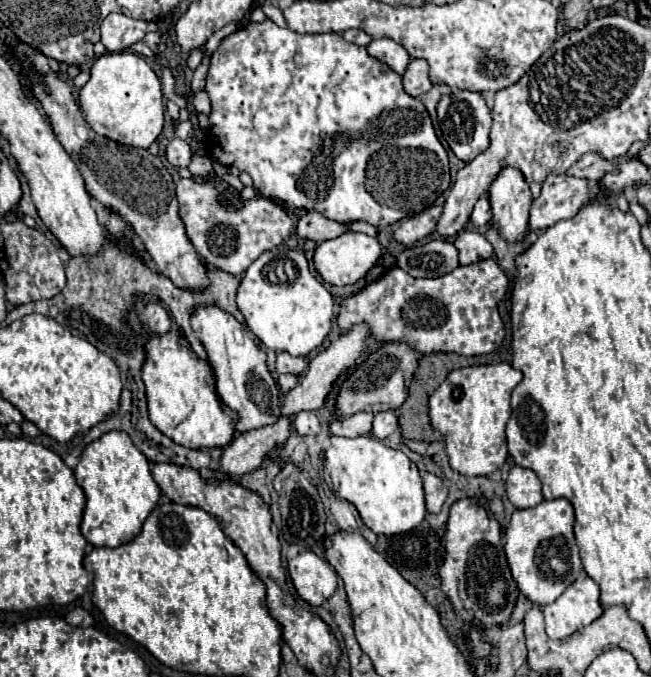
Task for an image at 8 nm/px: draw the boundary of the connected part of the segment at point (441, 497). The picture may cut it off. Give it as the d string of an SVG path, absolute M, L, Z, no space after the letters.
M423 472L421 474L423 484L425 484L425 502L427 502L427 512L431 514L439 514L441 506L447 498L447 486L443 484L441 478L437 478L435 474Z

